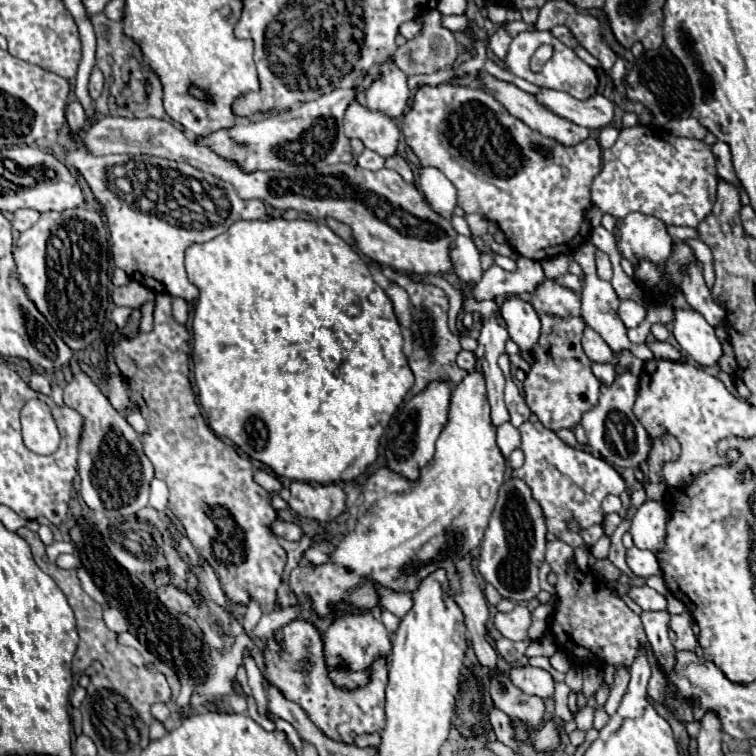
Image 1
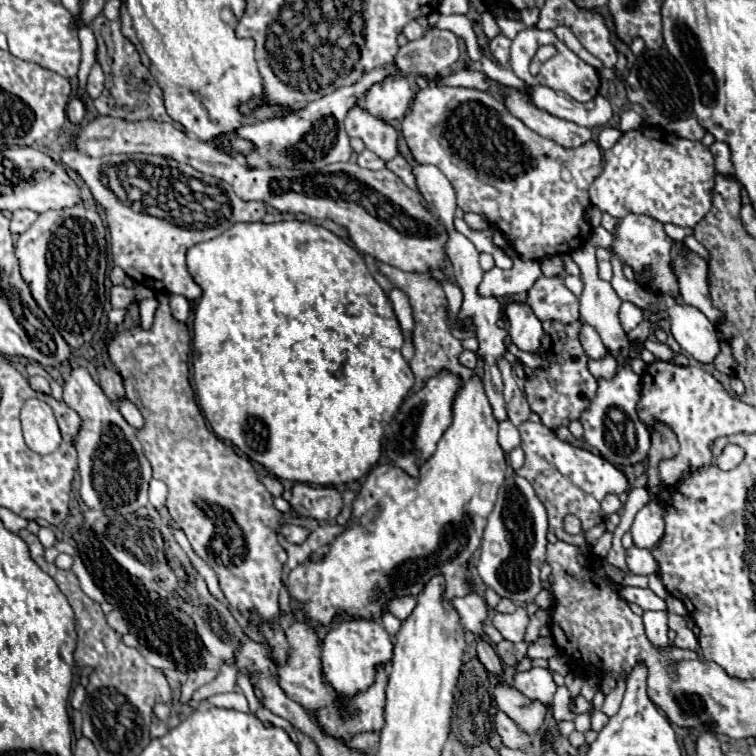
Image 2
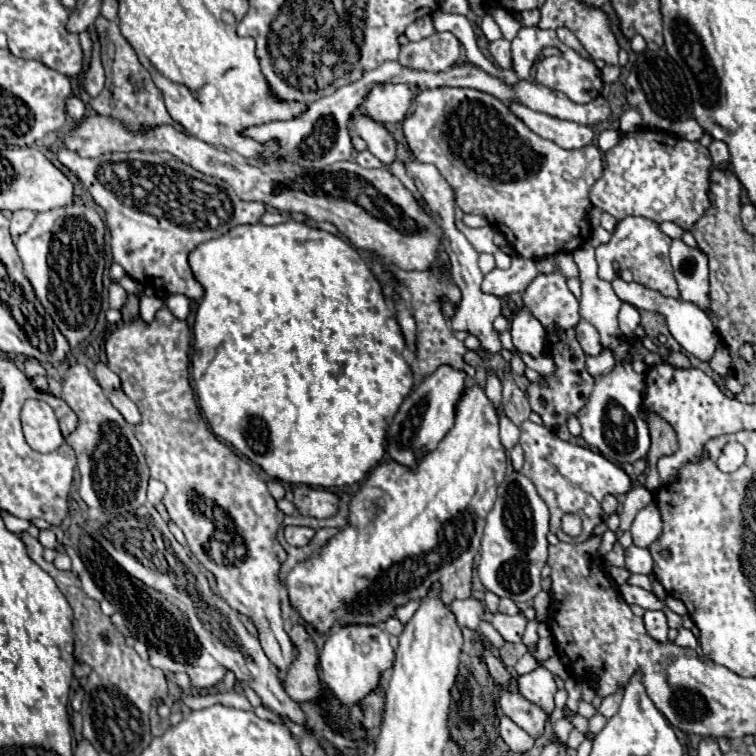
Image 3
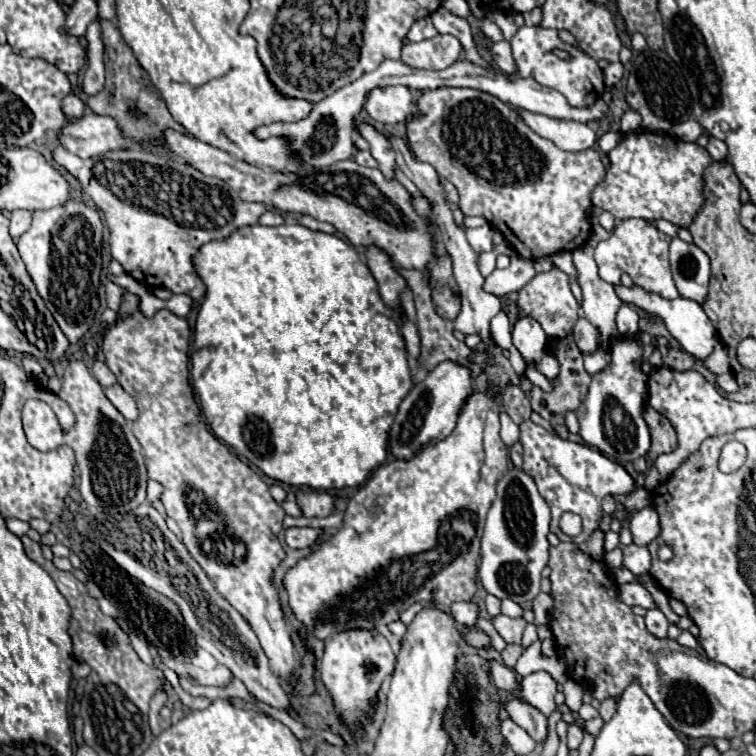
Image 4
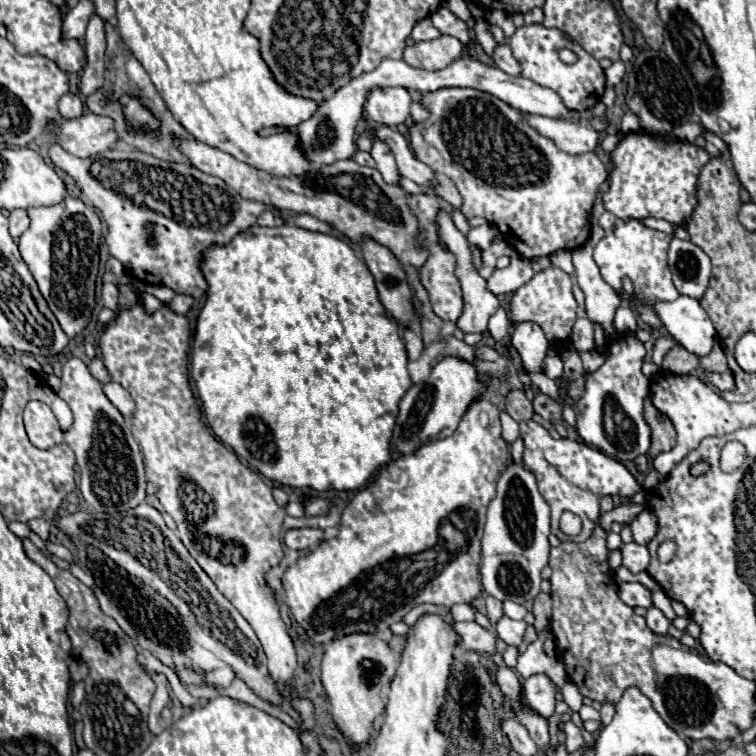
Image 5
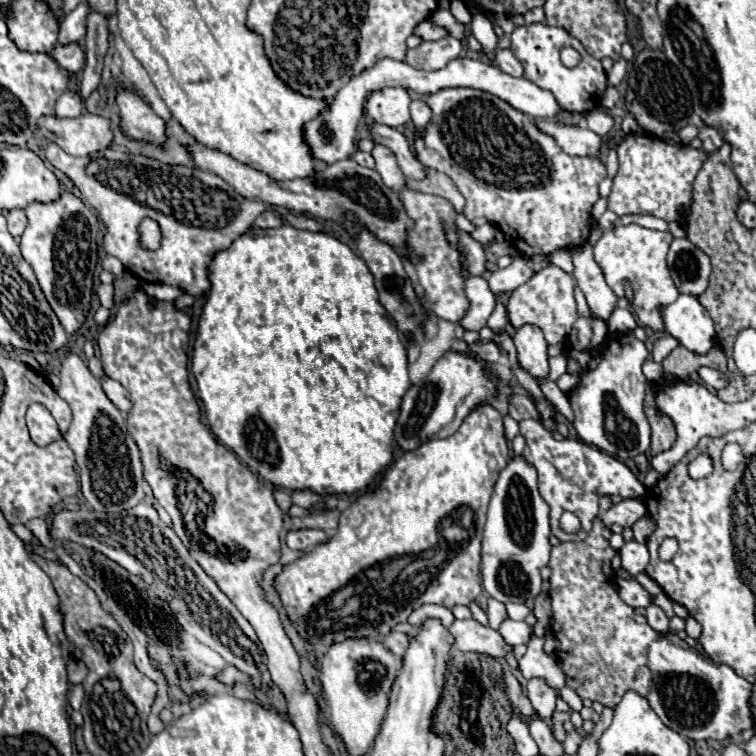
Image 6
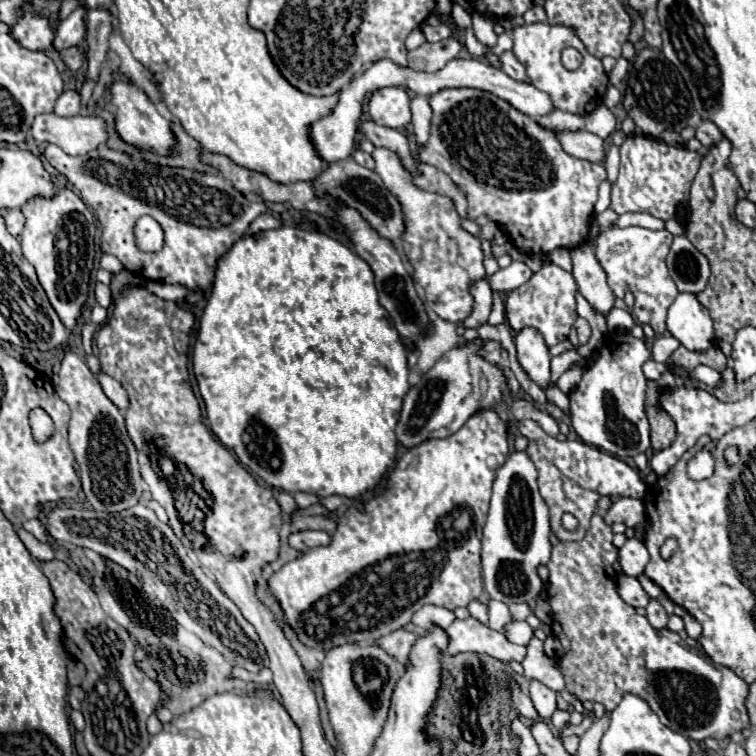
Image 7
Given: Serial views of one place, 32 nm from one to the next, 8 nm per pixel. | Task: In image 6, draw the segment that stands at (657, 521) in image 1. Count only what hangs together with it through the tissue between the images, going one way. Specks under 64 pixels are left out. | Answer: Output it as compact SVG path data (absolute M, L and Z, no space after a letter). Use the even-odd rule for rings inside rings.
M644 516L642 520L638 520L634 526L632 526L632 530L634 530L634 538L638 540L638 542L646 542L646 538L652 534L652 530L654 530L654 522L650 520L650 516Z

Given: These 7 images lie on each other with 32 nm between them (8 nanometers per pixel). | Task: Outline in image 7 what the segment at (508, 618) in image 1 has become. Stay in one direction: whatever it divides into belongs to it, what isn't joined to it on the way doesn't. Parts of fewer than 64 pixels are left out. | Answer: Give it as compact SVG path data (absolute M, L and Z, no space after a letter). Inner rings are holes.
M514 622L506 628L506 638L514 644L528 644L528 640L534 636L534 630L528 622Z

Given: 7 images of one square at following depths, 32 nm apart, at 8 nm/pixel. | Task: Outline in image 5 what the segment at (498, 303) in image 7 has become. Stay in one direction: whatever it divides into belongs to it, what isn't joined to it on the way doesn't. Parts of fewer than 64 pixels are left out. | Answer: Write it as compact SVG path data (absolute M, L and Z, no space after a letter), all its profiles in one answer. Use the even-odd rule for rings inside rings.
M498 308L496 314L490 318L488 330L490 330L492 338L494 338L498 344L502 344L502 346L510 340L510 320L508 320L508 314L506 314L504 308Z

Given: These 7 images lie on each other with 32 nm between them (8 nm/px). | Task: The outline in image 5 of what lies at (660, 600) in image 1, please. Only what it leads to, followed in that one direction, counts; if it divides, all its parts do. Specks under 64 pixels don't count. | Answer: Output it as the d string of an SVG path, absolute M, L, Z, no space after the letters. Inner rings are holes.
M618 582L618 594L622 598L622 602L626 602L628 606L642 606L642 608L650 608L652 606L652 594L638 582Z

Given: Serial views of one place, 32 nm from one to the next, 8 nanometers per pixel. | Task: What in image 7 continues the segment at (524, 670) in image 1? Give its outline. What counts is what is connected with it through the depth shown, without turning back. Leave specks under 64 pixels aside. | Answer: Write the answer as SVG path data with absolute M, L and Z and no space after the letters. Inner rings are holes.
M538 680L530 682L530 698L534 702L534 708L538 710L540 718L544 722L550 722L550 716L554 714L554 710L558 708L556 704L556 692L552 692L548 686L544 686Z

